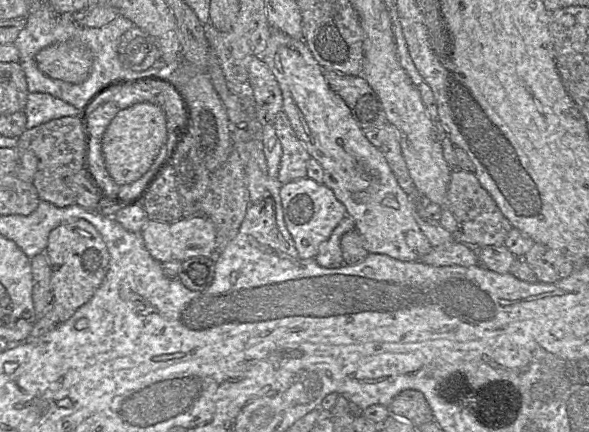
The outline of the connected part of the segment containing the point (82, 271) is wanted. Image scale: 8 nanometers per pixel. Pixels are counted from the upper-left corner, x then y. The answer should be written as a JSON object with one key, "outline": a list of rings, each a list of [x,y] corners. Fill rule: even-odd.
{"outline":[[[84,219],[62,223],[54,228],[49,233],[44,253],[51,270],[53,303],[49,310],[38,318],[28,339],[43,336],[68,320],[79,307],[91,299],[109,268],[110,255],[102,236]]]}

